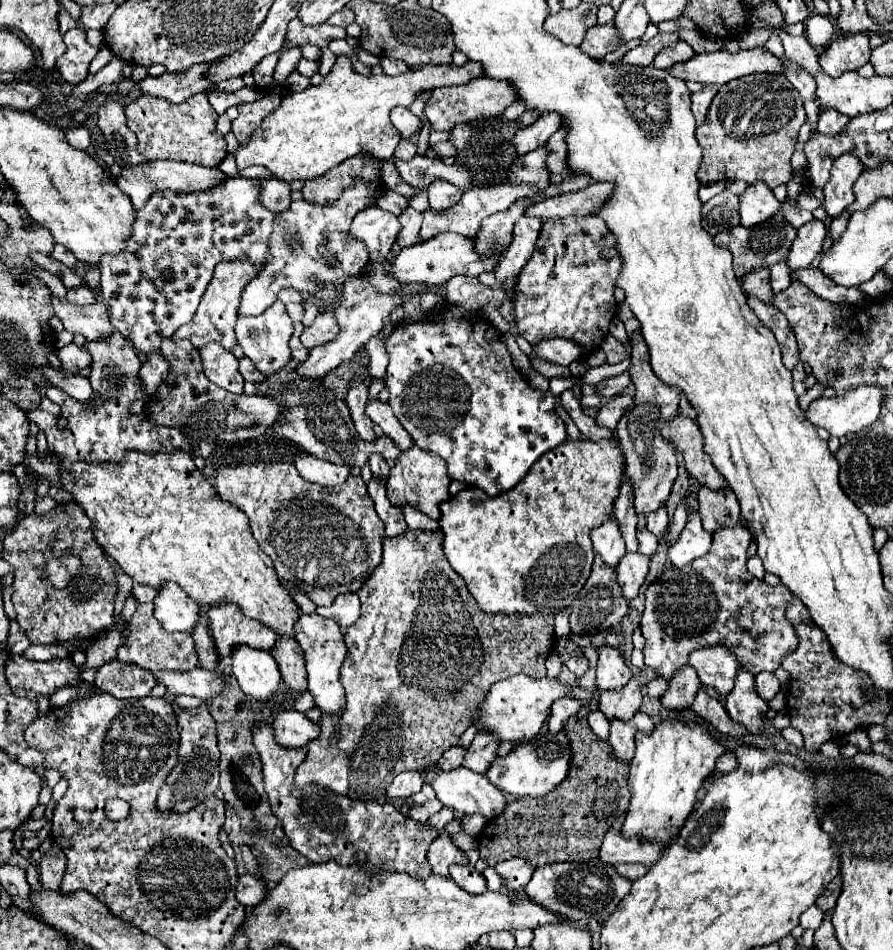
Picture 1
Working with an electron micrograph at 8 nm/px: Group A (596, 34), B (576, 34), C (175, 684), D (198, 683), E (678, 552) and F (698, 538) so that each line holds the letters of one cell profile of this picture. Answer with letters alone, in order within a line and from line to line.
A
B
C D
E F

